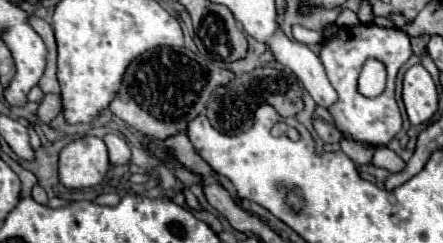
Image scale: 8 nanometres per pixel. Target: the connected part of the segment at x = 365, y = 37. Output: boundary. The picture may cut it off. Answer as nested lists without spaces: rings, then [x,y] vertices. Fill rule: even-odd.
[[[357,24],[339,28],[331,38],[321,42],[319,58],[329,72],[329,82],[337,90],[337,102],[327,110],[333,116],[333,126],[351,140],[369,144],[369,146],[387,146],[395,134],[401,130],[401,112],[395,102],[395,78],[403,62],[411,58],[409,36],[399,28],[383,28],[377,24]],[[375,58],[385,64],[387,70],[387,88],[377,98],[365,98],[357,92],[357,78],[365,60]]]

